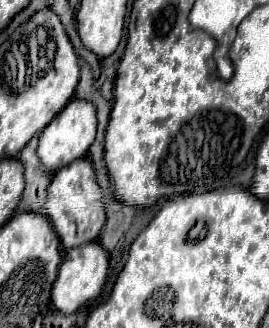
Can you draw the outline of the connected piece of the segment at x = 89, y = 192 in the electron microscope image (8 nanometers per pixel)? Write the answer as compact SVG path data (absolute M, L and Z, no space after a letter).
M81 157L81 159L73 161L71 165L59 169L53 175L53 179L49 183L43 213L53 223L55 231L61 239L61 245L65 249L73 249L73 247L79 247L81 243L99 239L101 229L107 221L107 211L105 211L105 203L103 203L103 191L97 185L97 177L95 177L93 163L89 157Z

